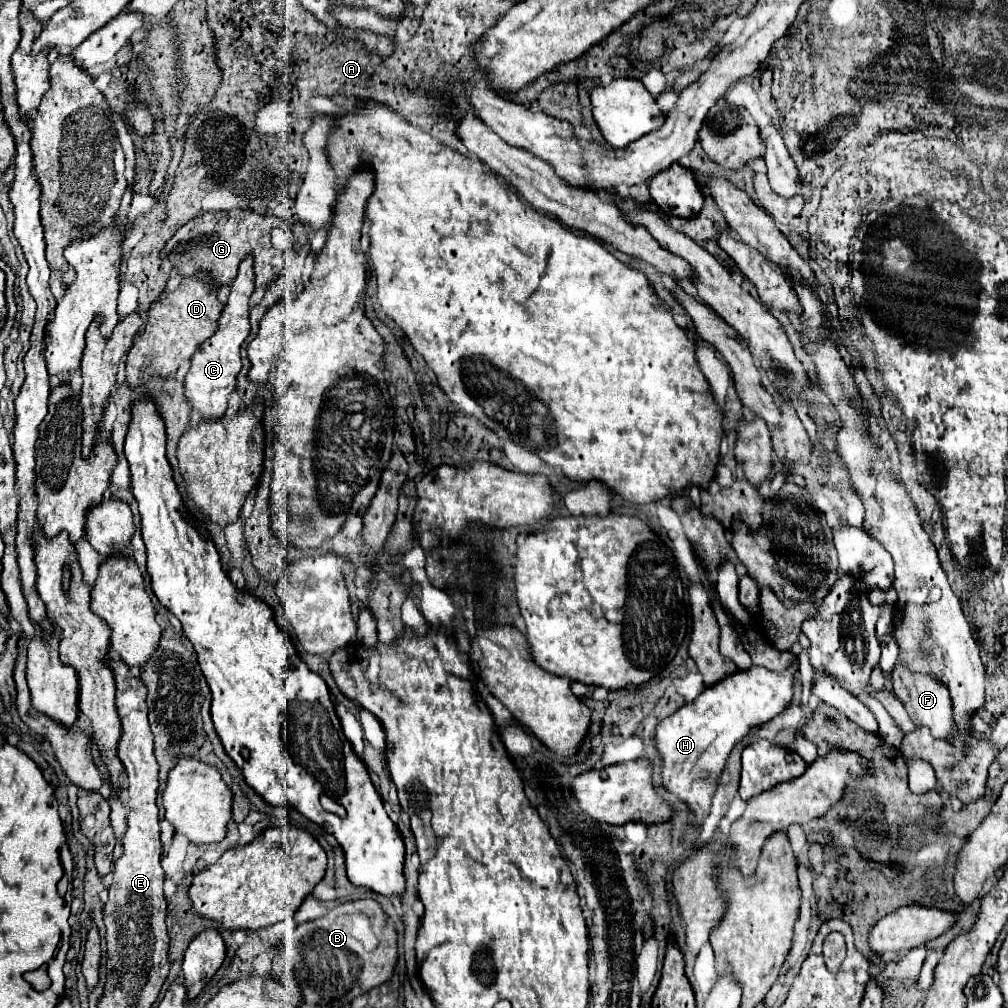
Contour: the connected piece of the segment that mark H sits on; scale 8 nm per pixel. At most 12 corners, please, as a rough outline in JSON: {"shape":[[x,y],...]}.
{"shape":[[752,665],[662,719],[662,787],[712,797],[732,747],[790,703]]}

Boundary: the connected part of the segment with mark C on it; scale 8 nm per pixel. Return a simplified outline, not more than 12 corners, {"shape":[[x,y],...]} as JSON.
{"shape":[[252,259],[240,263],[218,331],[192,357],[184,395],[222,419],[250,335]]}

